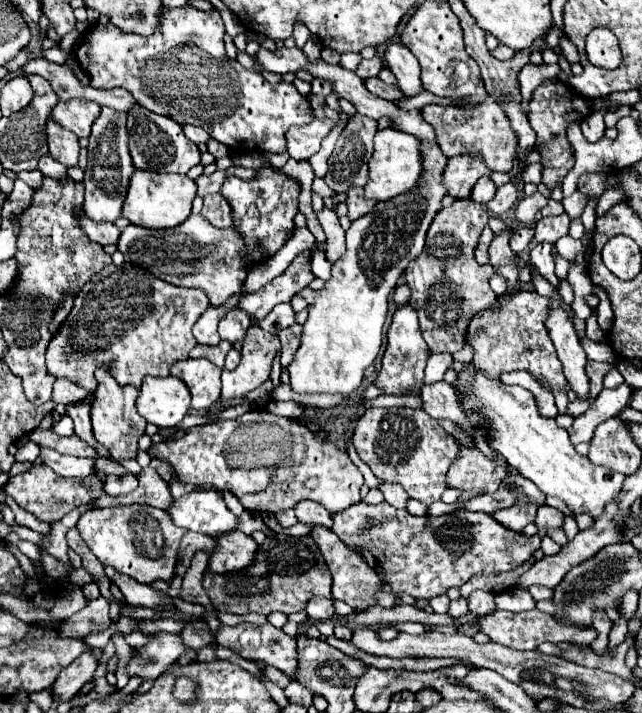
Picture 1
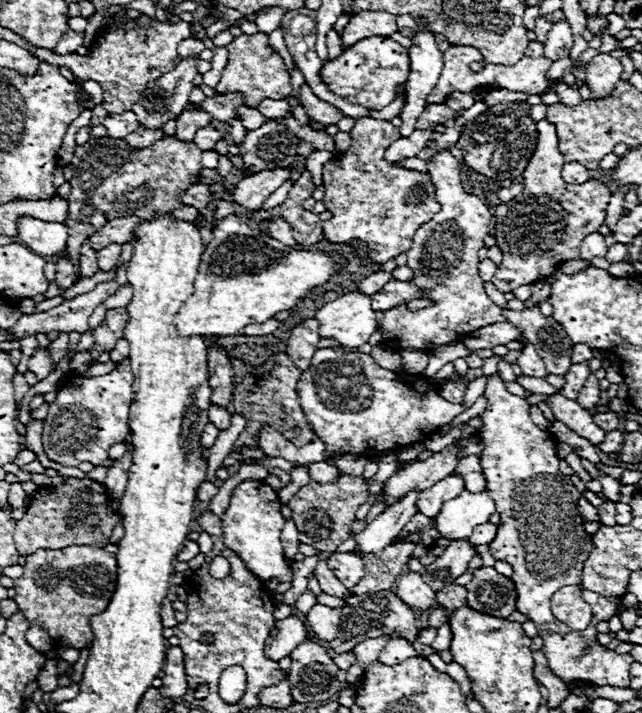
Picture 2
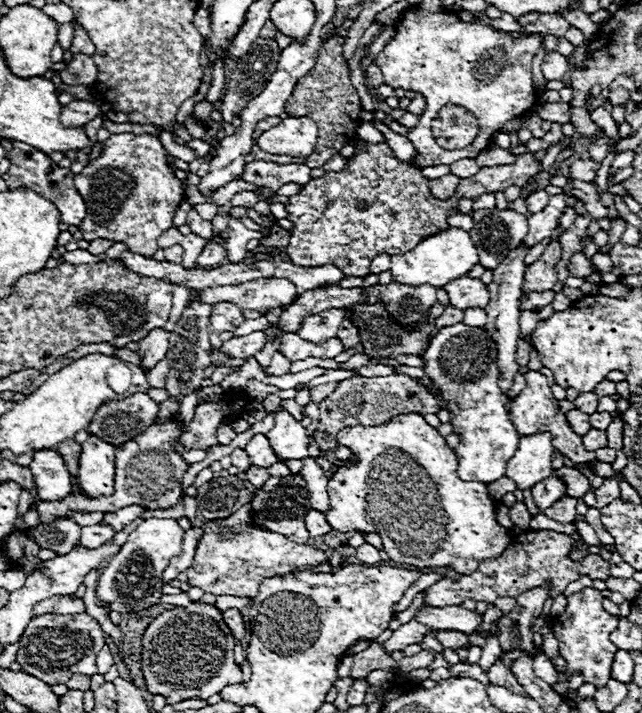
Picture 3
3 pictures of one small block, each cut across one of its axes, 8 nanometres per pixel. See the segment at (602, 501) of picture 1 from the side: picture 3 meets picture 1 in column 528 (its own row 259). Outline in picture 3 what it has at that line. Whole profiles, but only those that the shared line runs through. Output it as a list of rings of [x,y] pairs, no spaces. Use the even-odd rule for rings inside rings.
[[[448,228],[444,232],[438,232],[436,236],[426,238],[414,250],[392,256],[390,272],[394,276],[394,282],[400,282],[400,284],[408,284],[408,286],[430,284],[430,286],[440,288],[440,286],[448,284],[450,280],[468,274],[472,270],[472,266],[476,266],[476,264],[480,264],[480,258],[478,258],[478,248],[472,242],[470,234],[462,228]]]

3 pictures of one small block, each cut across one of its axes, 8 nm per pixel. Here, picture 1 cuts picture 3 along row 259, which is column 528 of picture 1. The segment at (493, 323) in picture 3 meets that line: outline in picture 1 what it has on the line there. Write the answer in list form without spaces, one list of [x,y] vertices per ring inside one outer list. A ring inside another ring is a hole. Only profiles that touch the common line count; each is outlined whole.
[[[522,504],[522,506],[512,506],[500,512],[494,512],[494,520],[506,526],[512,532],[522,532],[530,522],[534,522],[538,506],[536,504]]]

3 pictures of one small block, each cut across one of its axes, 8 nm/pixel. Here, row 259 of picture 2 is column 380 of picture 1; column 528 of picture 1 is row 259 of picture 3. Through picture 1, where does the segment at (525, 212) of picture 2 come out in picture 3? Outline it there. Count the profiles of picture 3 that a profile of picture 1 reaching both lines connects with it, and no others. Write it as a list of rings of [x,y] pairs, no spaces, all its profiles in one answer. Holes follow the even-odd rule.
[[[554,240],[546,246],[546,250],[542,252],[542,256],[526,268],[526,276],[524,276],[524,294],[528,292],[544,292],[544,290],[552,290],[554,284],[558,282],[556,278],[556,264],[562,256],[562,246]]]

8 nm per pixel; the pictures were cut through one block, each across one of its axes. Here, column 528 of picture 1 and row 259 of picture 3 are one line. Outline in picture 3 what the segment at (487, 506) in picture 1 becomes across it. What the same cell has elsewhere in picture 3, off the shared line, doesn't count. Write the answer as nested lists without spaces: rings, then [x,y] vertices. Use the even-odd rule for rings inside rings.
[[[474,210],[470,236],[480,248],[480,264],[496,268],[504,256],[514,250],[528,232],[526,216],[514,210]]]

